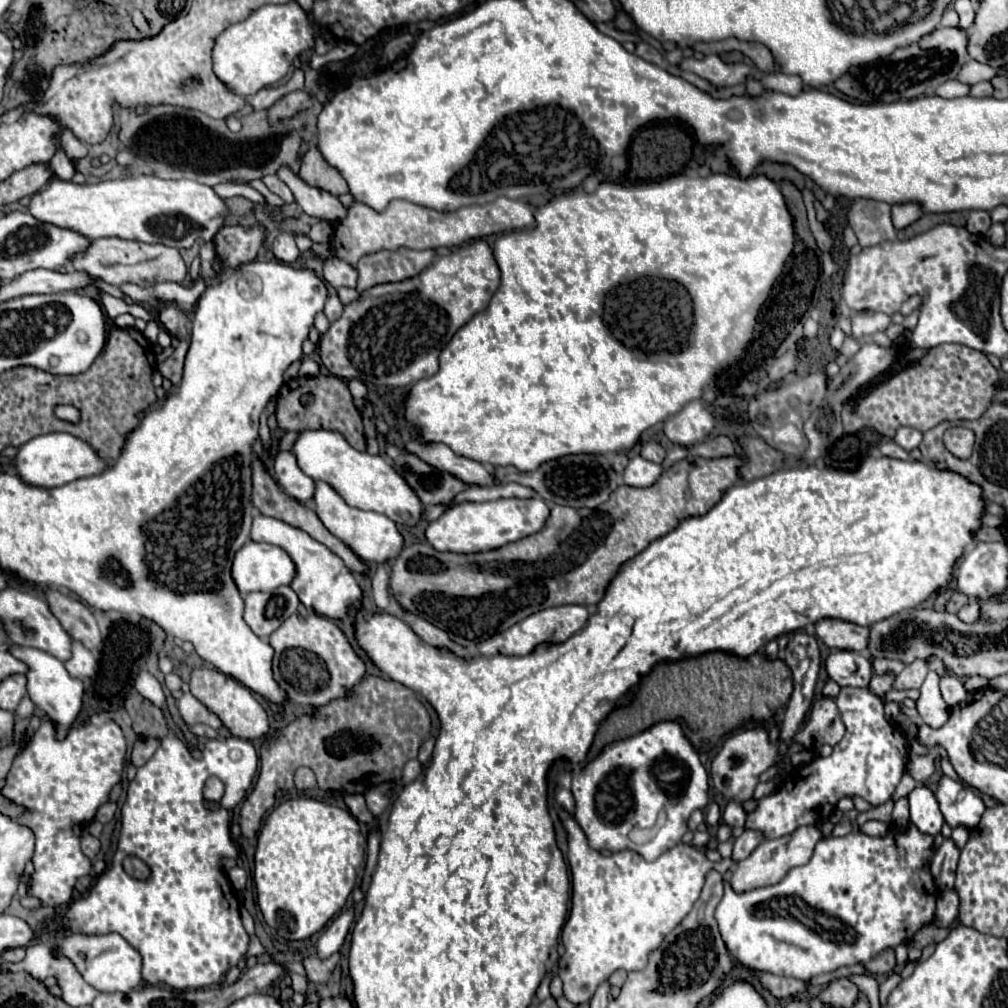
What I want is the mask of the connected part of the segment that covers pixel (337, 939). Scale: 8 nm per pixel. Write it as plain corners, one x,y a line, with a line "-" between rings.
344,909
344,911
324,929
324,933
320,935
318,945
316,945
318,957
330,957
332,953
336,953
336,951
342,947
346,935
348,935
348,929
350,929
350,925
352,925
352,921
354,921
354,911
352,911
352,909

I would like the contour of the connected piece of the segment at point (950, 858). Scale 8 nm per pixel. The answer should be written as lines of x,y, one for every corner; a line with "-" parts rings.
946,837
932,859
932,875
942,891
948,891
954,887
958,855
960,855
960,849
952,841
952,837

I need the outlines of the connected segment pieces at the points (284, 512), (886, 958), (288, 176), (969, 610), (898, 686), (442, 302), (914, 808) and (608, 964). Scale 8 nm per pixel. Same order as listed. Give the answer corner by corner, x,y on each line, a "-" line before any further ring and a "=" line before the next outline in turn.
254,457
254,461
252,461
252,505
254,505
262,515
280,519
280,521
284,521
284,523
288,523
288,525
292,525
292,527
298,527
298,529
306,531
312,539
320,541
320,543
326,545
334,555
338,555
338,557
346,563
346,567
348,567
352,573
362,573
362,575
368,575
368,573
370,573
368,563
362,561
346,543
342,543
338,537
334,537
334,535
322,525
322,521
318,519
318,515
316,515
314,509
310,507
310,503
300,503
298,499
292,499
292,497
272,479
272,475
266,471
262,459
258,459
258,457
=
886,951
886,955
878,955
878,959
874,959
874,963
866,963
866,969
870,973
892,973
894,971
894,951
=
282,165
276,171
276,177
282,179
290,187
296,203
302,207
304,213
308,213
312,217
320,217
324,221
338,221
338,219
346,217
348,209
340,205
338,197
334,197
328,191
322,191
314,185
308,185
298,173
292,171
292,167
=
970,599
970,603
958,611
958,619
962,619
964,623
986,623
986,619
980,617
980,609
982,609
982,603
976,599
=
914,661
910,667
906,667
902,673
892,683
892,689
896,691
910,691
910,689
920,689
928,673
926,661
=
478,239
456,251
438,257
430,267
426,267
416,277
400,283
382,283
364,291
356,301
344,307
340,319
332,321
328,331
318,341
318,353
322,355
322,365
336,377
360,379
372,385
386,387
406,387
434,375
440,367
438,357
454,333
468,323
476,313
484,311
492,295
500,287
500,269
494,261
492,249
486,241
=
916,785
910,795
910,821
922,831
930,835
938,835
944,823
944,815
940,811
936,793
928,785
=
558,809
558,817
568,835
566,855
572,871
572,909
562,929
566,953
558,961
558,977
564,983
564,997
580,1005
590,1001
614,971
642,971
650,953
680,925
700,897
706,871
716,869
724,874
736,861
708,861
700,849
684,843
668,849
656,861
646,861
640,853
628,849
606,857
586,843
582,829
566,809

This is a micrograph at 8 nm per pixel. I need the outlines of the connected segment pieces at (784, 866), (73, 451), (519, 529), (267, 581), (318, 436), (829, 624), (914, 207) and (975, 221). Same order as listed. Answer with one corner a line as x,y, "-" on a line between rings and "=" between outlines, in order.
802,825
802,827
798,827
796,831
792,831
784,837
762,841
750,853
750,857
746,857
744,861
738,861
734,875
732,875
732,889
738,891
738,893
744,893
744,891
752,891
752,889
758,889
758,887
778,883
790,869
806,865
810,861
814,847
820,839
822,839
822,825
=
48,433
34,437
28,443
24,443
20,447
20,453
16,455
18,475
22,475
26,483
38,487
60,487
80,477
100,475
106,469
108,469
108,461
104,461
92,445
70,433
=
498,499
486,503
460,503
444,511
436,521
432,521
426,529
428,543
438,551
452,553
482,553
504,547
506,543
524,539
536,531
540,531
548,519
548,505
534,499
=
244,543
232,561
232,579
242,595
250,591
272,591
280,585
290,585
290,579
294,577
294,563
288,557
288,553
276,545
270,543
=
328,429
300,431
298,439
294,441
292,453
298,459
298,467
308,477
332,485
348,505
378,511
396,523
416,525
420,521
422,503
418,503
418,497
414,495
414,491
410,491
410,487
406,487
406,481
394,471
394,467
382,457
356,451
340,431
=
820,619
816,625
816,635
834,649
866,651
868,627
860,627
842,619
=
898,203
892,205
892,223
894,227
900,231
904,227
908,227
910,223
914,223
916,219
920,219
924,215
924,209
920,203
=
980,209
970,211
970,213
966,215
966,219
968,219
966,229
968,229
970,233
976,233
976,235
984,235
984,233
990,229
990,225
992,225
990,213
988,213
988,211
980,211

